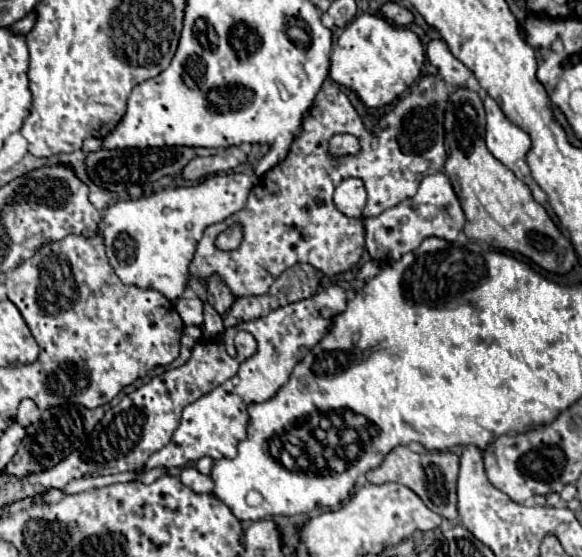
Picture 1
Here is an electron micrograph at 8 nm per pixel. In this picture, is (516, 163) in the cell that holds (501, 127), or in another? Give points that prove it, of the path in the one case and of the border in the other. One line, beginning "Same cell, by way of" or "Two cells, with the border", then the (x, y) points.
Same cell, by way of (513, 166)

